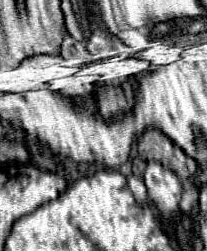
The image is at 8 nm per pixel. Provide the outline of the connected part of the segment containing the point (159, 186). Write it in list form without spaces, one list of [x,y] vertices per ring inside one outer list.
[[[147,162],[143,178],[149,198],[157,204],[157,208],[161,208],[161,212],[167,216],[177,212],[183,192],[177,174],[169,168],[163,168],[159,162]]]

